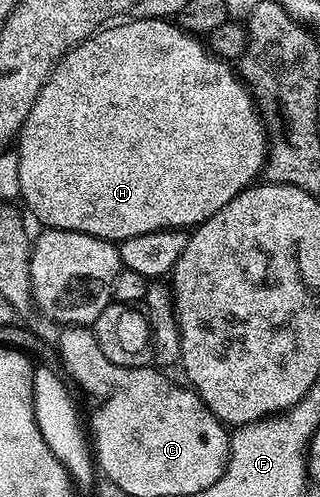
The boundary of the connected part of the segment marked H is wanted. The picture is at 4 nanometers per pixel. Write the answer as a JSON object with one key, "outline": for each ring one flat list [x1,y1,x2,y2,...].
{"outline":[[145,17,143,21,123,20,121,23,111,24,109,27,103,27,98,30,94,36,89,37,86,41,79,42,78,46,71,49,65,57,61,58,55,64,49,79,44,83,40,95,35,97,32,111,28,111,28,119,18,130,16,146,18,145,18,189,22,192,22,197,26,200,26,205,39,217,43,226,52,229,63,229,64,231,76,231,77,233,87,233,93,237,99,237,105,241,120,242,124,239,132,239,136,235,148,235,157,229,184,229,189,230,191,227,203,225,224,203,232,203,240,191,250,188,259,180,260,174,266,167,266,151,268,148,268,129,264,124,264,118,250,92,246,88,246,82,238,76,235,66,231,62,222,60,215,53,211,53,205,44,195,34,185,31,178,23,170,19,159,19,157,17]]}

